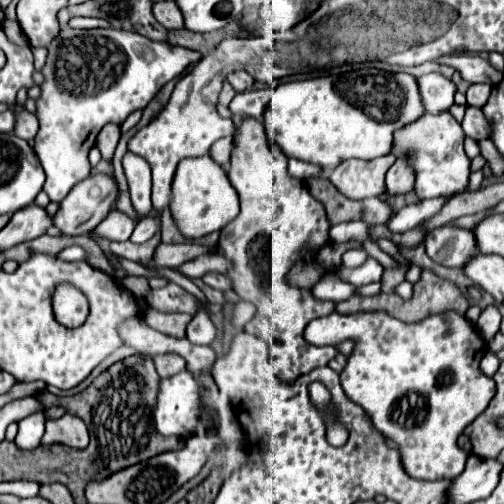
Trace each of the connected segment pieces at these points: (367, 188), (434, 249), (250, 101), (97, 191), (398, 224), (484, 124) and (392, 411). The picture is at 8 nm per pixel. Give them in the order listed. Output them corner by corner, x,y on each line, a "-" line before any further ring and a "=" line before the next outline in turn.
392,155
378,157
372,161
348,159
348,161
340,163
334,171
330,171
328,179
348,199
380,197
382,193
386,193
384,175
390,167
388,165
390,161
392,161
=
450,225
428,233
424,247
432,261
458,269
464,269
464,265
468,265
468,261
480,253
480,249
476,249
476,237
472,237
472,231
=
250,89
250,91
238,93
230,101
230,111
234,115
246,115
246,117
260,119
264,115
264,109
266,109
270,97
272,97
272,91
270,89
260,89
260,91
=
90,175
86,181
80,181
60,203
60,209
54,215
54,227
58,227
62,235
92,233
110,213
116,195
118,185
112,177
=
440,197
440,199
428,199
428,201
418,201
414,205
406,205
398,213
392,215
392,219
386,223
386,229
390,233
404,233
408,229
414,229
418,223
438,213
438,209
446,201
448,201
446,197
=
468,107
466,109
462,129
464,129
466,137
470,137
474,141
484,141
484,139
492,137
492,131
488,129
488,121
486,121
482,109
478,109
478,107
=
332,311
326,317
314,319
304,337
312,345
336,345
346,339
354,341
354,349
340,373
340,383
346,397
368,413
374,427
400,445
402,465
414,479
454,479
464,471
468,453
456,445
456,439
490,403
496,393
496,383
480,369
486,353
486,341
478,329
460,313
444,311
426,317
420,323
402,323
384,311
360,311
340,315

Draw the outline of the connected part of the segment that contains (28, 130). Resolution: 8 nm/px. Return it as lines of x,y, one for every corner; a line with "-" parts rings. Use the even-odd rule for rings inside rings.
18,105
14,109
18,109
18,121
16,121
14,133
20,139
24,139
24,141
32,141
36,137
36,133
38,133
38,119
36,119
36,115
28,113
24,107
18,107

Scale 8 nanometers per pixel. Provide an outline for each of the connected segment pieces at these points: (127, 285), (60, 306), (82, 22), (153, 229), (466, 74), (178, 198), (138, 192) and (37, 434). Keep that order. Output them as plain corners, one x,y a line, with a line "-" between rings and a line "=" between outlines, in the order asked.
130,275
130,277
122,279
120,285
122,285
126,291
130,291
134,297
138,297
138,299
142,299
142,297
150,291
146,277
134,277
134,275
=
60,283
52,295
52,309
56,321
64,327
80,327
88,319
88,299
74,285
=
72,17
68,23
72,29
94,29
94,27
110,27
104,19
86,19
86,17
=
146,217
146,219
142,219
142,221
136,223
136,229
134,229
130,241
132,241
132,243
146,243
146,241
150,241
158,231
160,231
160,219
158,219
158,217
=
450,55
450,57
440,57
438,59
444,65
450,65
460,71
462,79
468,83
488,83
496,85
502,79
502,71
492,69
490,61
480,57
480,55
=
196,157
180,161
174,183
172,183
172,217
176,219
178,229
186,237
204,237
212,231
222,231
240,211
238,193
230,185
226,171
212,161
212,157
=
134,153
124,155
124,173
128,179
128,193
132,207
138,215
138,219
146,217
152,211
151,187
152,177
151,168
146,165
146,161
=
34,413
30,417
24,417
18,423
18,435
14,439
16,447
22,451
32,451
40,447
42,435
44,435
44,413

